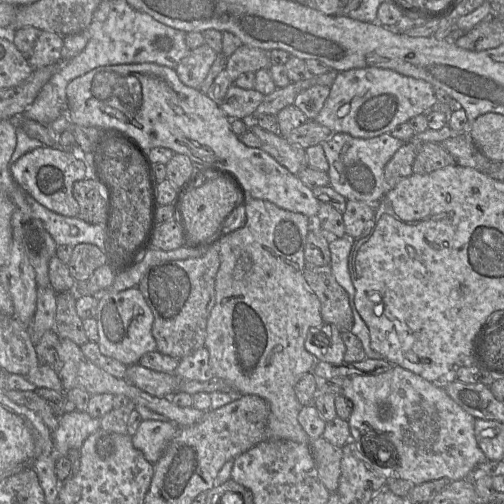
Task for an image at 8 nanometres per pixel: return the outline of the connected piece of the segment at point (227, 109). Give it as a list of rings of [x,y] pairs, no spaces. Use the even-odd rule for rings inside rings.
[[[232,84],[220,104],[220,108],[229,119],[243,120],[251,118],[264,97],[265,95],[254,89],[245,90]]]

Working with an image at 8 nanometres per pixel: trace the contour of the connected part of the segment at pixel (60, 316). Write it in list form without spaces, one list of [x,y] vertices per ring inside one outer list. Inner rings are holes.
[[[59,292],[56,296],[56,316],[54,331],[60,338],[67,338],[79,346],[89,340],[83,328],[83,320],[76,311],[76,300],[79,296],[72,292]]]

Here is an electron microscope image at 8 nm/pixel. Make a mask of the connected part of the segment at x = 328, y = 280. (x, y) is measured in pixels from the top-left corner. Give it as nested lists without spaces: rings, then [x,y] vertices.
[[[306,263],[303,276],[320,301],[324,324],[335,326],[340,331],[351,331],[354,318],[349,296],[335,279],[330,266]]]

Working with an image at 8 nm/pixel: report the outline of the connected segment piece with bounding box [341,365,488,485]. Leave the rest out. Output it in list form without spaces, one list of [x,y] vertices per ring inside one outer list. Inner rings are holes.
[[[393,365],[390,370],[380,374],[346,376],[341,394],[353,403],[351,415],[347,420],[352,441],[360,442],[366,434],[379,434],[396,446],[398,465],[391,478],[407,480],[414,485],[440,478],[462,480],[468,478],[478,464],[488,460],[475,438],[476,418],[461,408],[442,387],[409,370]]]

